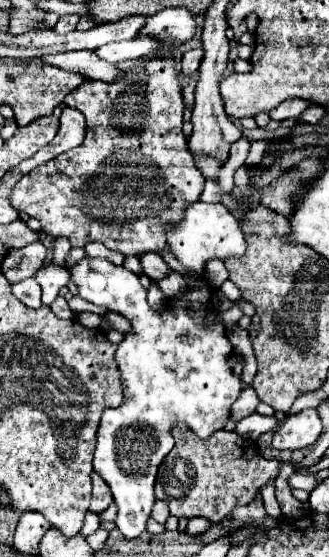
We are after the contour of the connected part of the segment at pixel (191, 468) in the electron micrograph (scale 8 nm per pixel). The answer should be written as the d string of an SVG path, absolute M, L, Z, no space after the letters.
M176 422L172 426L176 446L164 458L156 478L156 498L170 506L170 514L176 518L202 516L212 524L222 522L236 506L250 504L260 490L278 478L280 460L266 460L256 442L250 442L236 432L220 430L212 438L198 438L186 424Z

